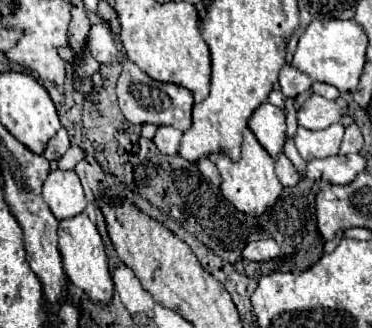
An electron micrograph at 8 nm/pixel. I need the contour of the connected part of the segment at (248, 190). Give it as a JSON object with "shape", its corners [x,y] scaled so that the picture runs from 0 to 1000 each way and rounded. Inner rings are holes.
{"shape":[[[659,390],[653,396],[653,445],[648,445],[648,482],[632,494],[621,488],[605,463],[589,470],[562,470],[556,476],[578,506],[589,512],[594,530],[594,591],[648,646],[675,652],[675,659],[702,659],[739,610],[755,598],[761,567],[750,543],[739,537],[739,482],[691,433],[685,409]]]}

